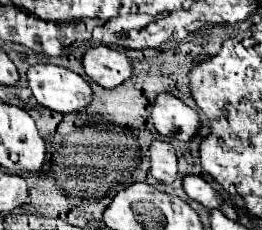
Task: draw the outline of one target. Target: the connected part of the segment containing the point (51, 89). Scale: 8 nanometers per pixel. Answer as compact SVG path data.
M37 64L27 72L29 88L35 100L61 114L79 114L87 112L93 90L85 78L75 74L69 68L55 64Z

